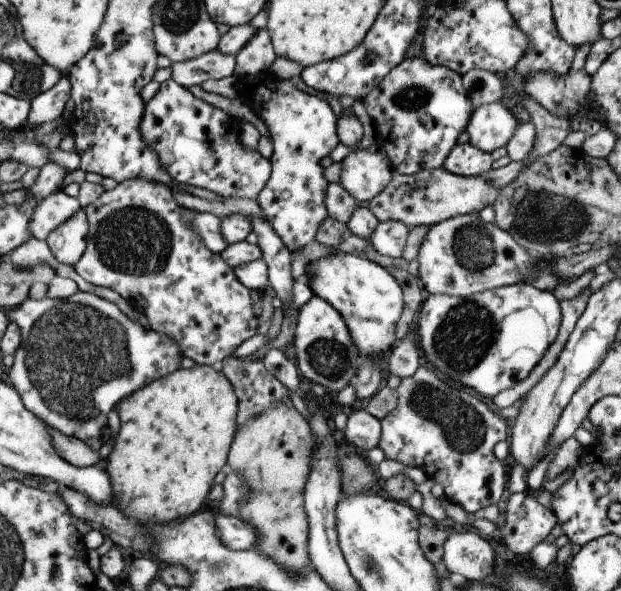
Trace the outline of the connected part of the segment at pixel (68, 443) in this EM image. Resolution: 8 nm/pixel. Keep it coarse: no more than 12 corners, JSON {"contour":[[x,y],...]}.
{"contour":[[45,426],[53,450],[77,468],[103,465],[84,442]]}

